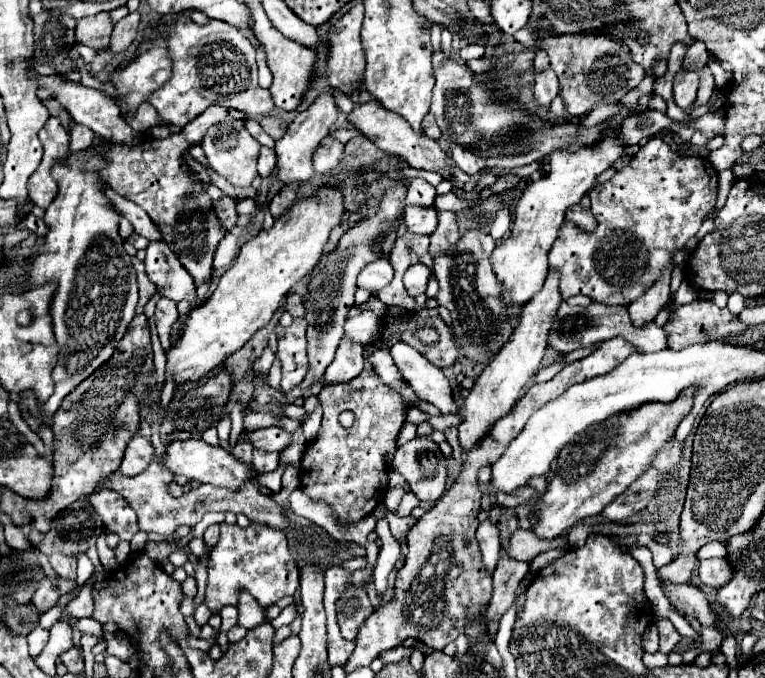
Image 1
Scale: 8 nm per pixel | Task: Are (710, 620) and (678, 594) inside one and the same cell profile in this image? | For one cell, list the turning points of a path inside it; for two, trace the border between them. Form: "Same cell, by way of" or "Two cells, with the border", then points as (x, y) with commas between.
Same cell, by way of (703, 613)

